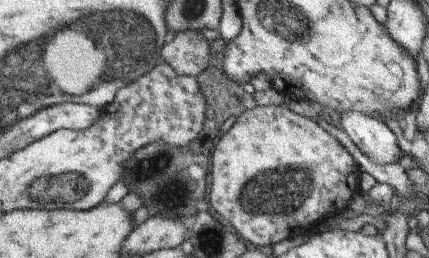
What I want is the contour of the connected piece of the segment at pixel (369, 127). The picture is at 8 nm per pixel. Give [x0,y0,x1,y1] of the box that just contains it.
[338,112,403,164]

